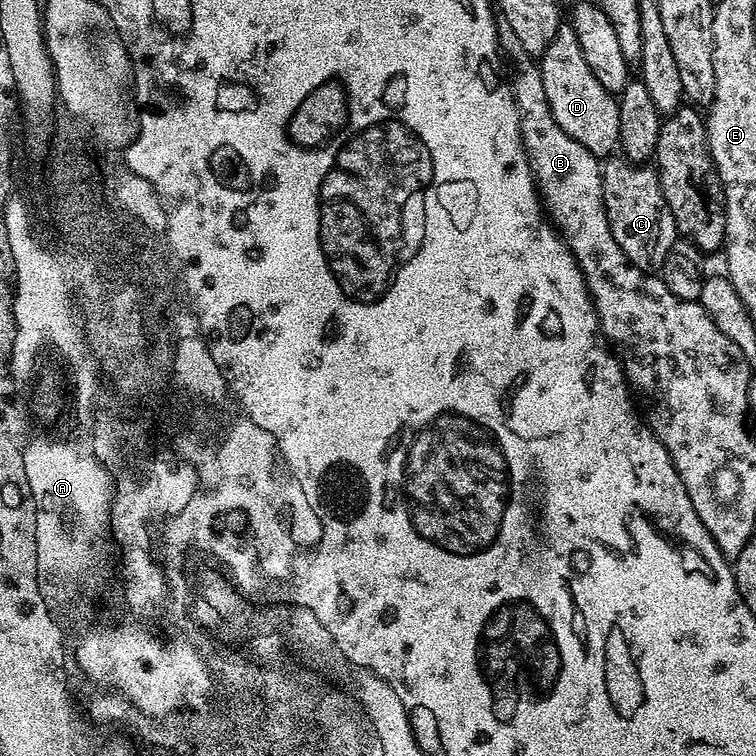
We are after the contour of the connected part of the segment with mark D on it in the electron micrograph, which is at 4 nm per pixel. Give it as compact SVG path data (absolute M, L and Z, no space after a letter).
M571 26L560 27L538 63L554 122L558 122L558 126L562 126L574 142L582 142L582 146L586 146L586 150L597 158L613 155L620 147L618 100L613 93L605 90L598 78L594 78L594 70L586 66L576 31Z

